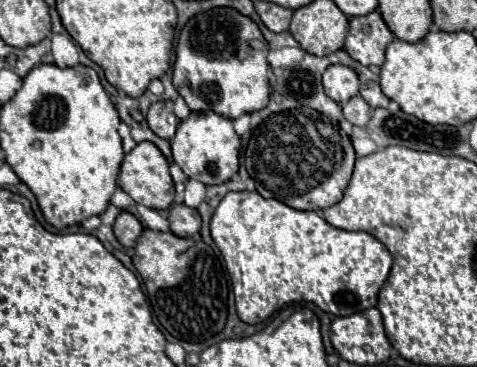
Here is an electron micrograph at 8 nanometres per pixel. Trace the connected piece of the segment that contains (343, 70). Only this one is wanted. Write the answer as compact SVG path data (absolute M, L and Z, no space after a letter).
M333 64L323 74L325 94L333 98L337 104L345 104L349 98L359 92L359 76L353 68L343 64Z

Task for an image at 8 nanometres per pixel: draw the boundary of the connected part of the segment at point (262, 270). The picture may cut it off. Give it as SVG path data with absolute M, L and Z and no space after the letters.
M229 192L229 194L225 194L225 198L219 202L219 206L217 206L217 210L211 218L211 236L213 236L217 248L221 250L223 258L225 258L225 264L227 264L227 270L229 270L229 276L231 276L231 284L233 284L237 314L247 324L261 324L273 312L281 310L285 304L291 304L291 302L313 302L323 312L333 314L333 316L351 316L351 314L363 312L367 308L373 308L373 306L377 306L377 294L379 294L379 290L381 290L381 286L383 286L383 282L385 282L385 278L391 270L391 264L393 264L393 258L391 258L389 250L375 236L371 236L367 232L349 232L349 230L335 228L327 220L323 220L317 212L301 212L301 210L289 208L287 204L283 204L275 198L265 200L259 192Z

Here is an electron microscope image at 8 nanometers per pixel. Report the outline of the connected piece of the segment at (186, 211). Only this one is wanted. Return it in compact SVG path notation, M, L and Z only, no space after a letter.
M173 204L169 208L169 224L171 224L173 234L191 238L201 228L201 216L197 210L193 210L185 204Z

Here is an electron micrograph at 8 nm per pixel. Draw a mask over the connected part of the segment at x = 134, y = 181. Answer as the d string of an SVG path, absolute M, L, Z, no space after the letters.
M139 142L129 154L125 154L121 162L121 172L119 172L119 186L125 192L129 192L129 196L133 196L137 204L143 204L155 210L169 208L175 198L175 186L169 174L169 164L153 142Z

